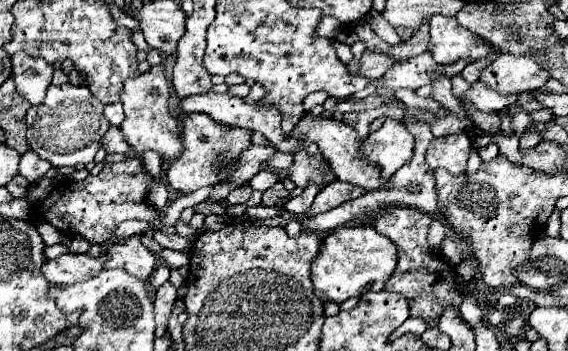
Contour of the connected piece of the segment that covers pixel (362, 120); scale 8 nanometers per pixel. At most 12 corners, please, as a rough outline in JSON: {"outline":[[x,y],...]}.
{"outline":[[389,103],[343,115],[343,123],[357,131],[359,139],[369,135],[369,125],[385,115]]}

